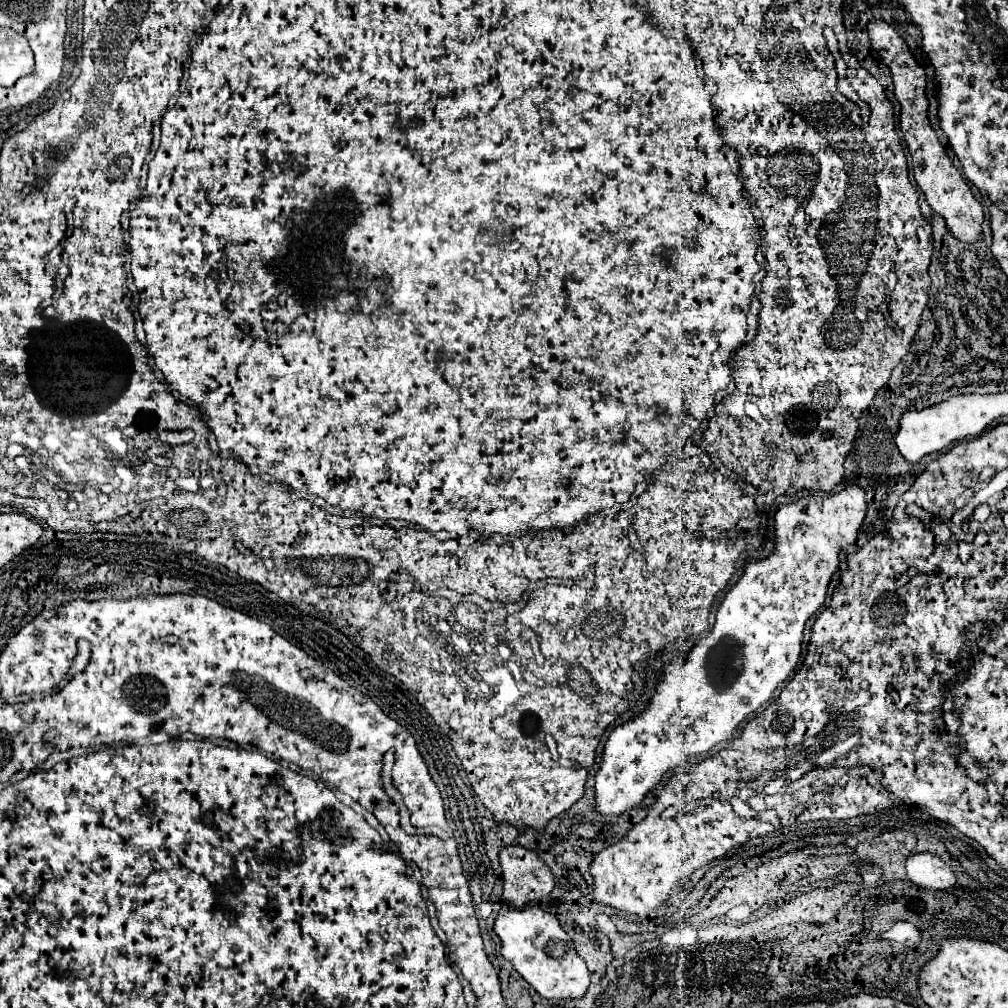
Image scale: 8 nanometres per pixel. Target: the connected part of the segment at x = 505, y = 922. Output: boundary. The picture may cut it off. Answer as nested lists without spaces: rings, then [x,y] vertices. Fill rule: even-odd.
[[[502,904],[494,932],[502,940],[502,958],[512,962],[518,974],[544,998],[582,998],[590,986],[586,962],[576,954],[572,938],[562,930],[556,916],[538,906],[508,908]]]

